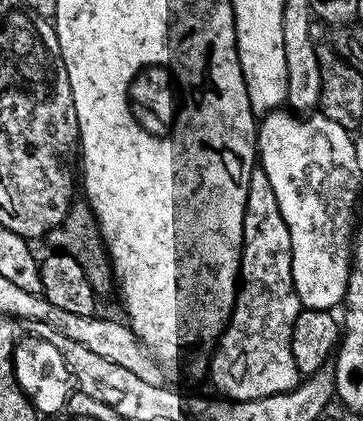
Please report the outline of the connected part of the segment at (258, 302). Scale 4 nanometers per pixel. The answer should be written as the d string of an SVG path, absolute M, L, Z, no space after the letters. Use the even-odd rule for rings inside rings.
M260 167L250 174L250 190L246 190L246 210L244 211L244 245L240 255L240 278L236 289L236 305L227 328L223 329L210 357L210 377L217 393L227 399L261 400L279 392L293 392L300 385L301 375L292 353L292 331L294 322L302 310L298 294L294 290L292 273L292 247L290 230L286 230L286 218L278 210L278 197L270 186L270 178Z

